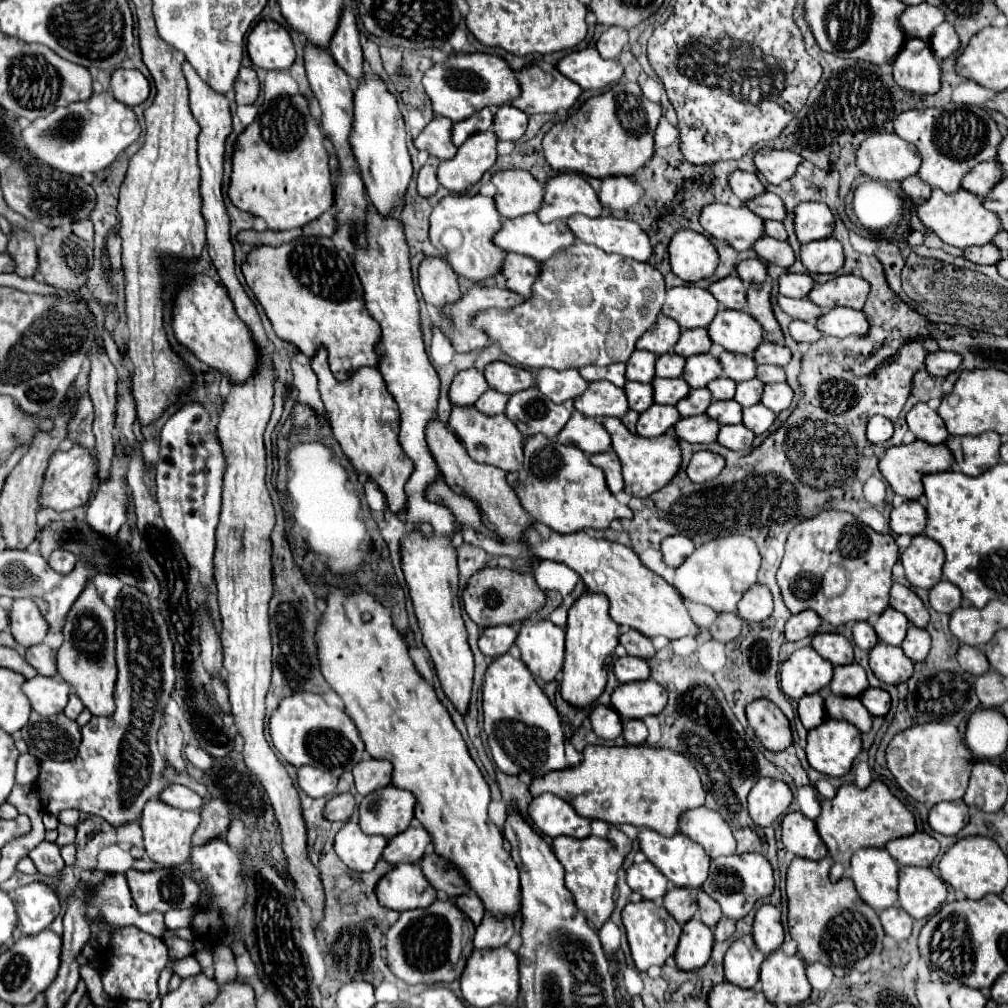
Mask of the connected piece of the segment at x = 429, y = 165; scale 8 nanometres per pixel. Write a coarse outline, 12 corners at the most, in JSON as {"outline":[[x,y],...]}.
{"outline":[[429,157],[417,175],[421,197],[435,195],[439,159]]}

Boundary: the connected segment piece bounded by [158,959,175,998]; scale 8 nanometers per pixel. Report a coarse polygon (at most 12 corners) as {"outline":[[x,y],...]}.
{"outline":[[170,959],[158,979],[159,996],[168,993],[168,984],[173,975],[175,960]]}

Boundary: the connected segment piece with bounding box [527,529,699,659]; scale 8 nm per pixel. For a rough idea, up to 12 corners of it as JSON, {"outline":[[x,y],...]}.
{"outline":[[527,531],[535,557],[565,563],[609,597],[629,655],[649,637],[699,635],[683,597],[631,547],[583,531]]}

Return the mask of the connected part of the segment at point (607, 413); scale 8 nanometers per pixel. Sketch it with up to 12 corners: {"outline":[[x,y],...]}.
{"outline":[[609,381],[589,383],[575,409],[587,417],[623,417],[627,395]]}

